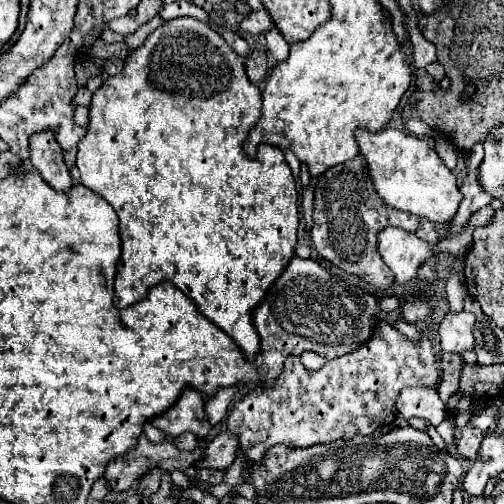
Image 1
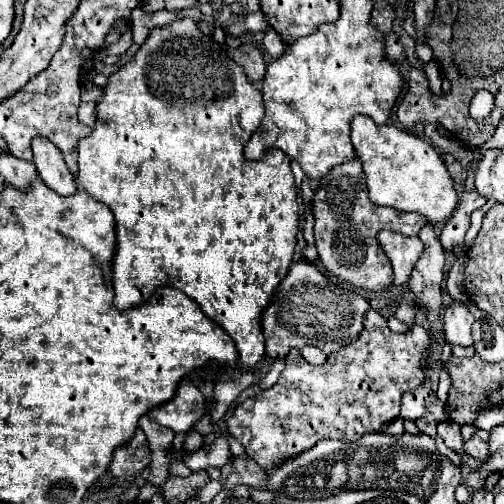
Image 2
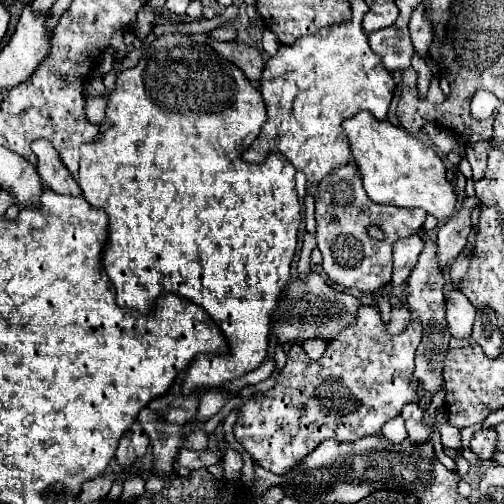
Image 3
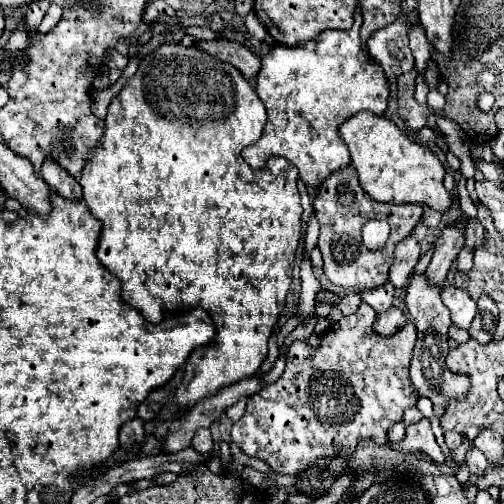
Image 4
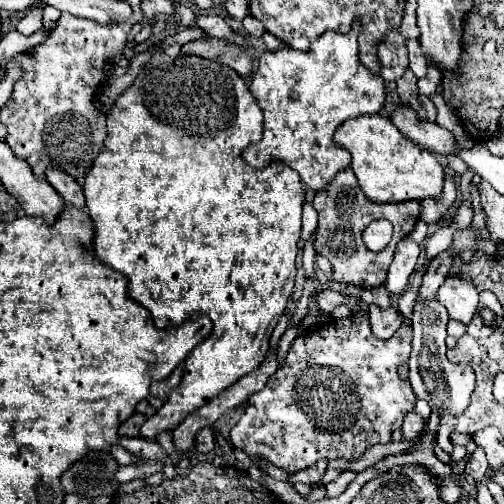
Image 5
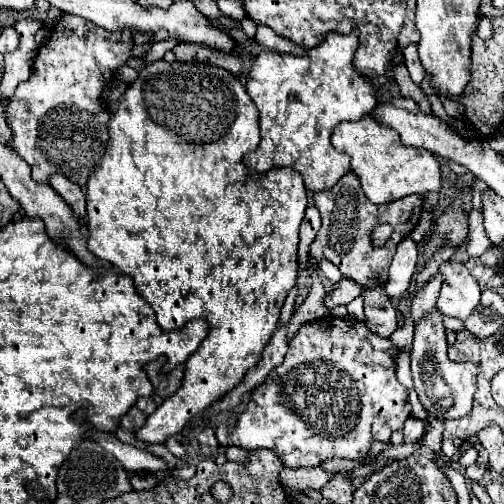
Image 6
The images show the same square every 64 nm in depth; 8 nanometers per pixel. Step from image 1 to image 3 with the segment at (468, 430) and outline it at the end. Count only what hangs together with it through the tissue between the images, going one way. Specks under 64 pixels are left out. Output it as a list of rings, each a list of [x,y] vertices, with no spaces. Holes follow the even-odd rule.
[[[480,430],[478,434],[474,434],[474,438],[470,440],[470,450],[482,458],[482,460],[490,460],[494,456],[494,444],[496,444],[496,432],[490,430]]]

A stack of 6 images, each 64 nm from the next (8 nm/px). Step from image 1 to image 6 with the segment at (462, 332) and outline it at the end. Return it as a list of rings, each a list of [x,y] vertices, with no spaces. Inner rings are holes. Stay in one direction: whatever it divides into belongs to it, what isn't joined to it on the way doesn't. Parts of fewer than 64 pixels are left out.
[[[444,262],[440,270],[444,272],[444,284],[440,290],[438,308],[446,316],[466,320],[480,302],[478,282],[460,262]]]

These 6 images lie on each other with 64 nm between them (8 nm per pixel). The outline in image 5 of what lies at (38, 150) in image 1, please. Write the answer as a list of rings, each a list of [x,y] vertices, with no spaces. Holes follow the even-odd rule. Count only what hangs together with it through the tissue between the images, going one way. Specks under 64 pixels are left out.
[[[46,168],[46,180],[52,184],[52,188],[62,196],[62,200],[68,206],[76,206],[76,208],[84,208],[84,194],[80,184],[68,176],[66,172],[62,172],[60,168]]]

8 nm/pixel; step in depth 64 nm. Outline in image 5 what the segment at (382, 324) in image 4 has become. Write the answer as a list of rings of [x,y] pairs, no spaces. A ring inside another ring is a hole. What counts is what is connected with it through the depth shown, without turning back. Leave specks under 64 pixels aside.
[[[370,306],[370,326],[372,326],[372,332],[374,336],[378,338],[388,338],[396,332],[396,328],[402,326],[402,316],[396,308],[386,308],[386,310],[380,310],[378,306]]]

